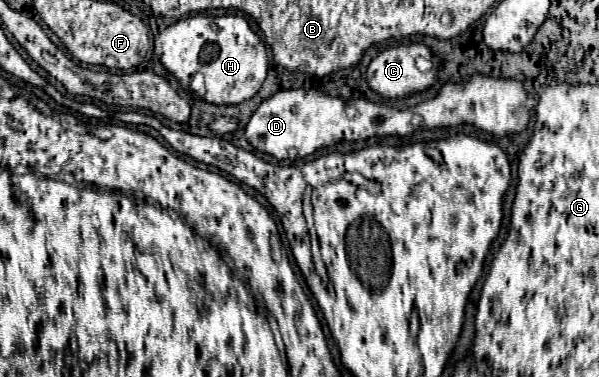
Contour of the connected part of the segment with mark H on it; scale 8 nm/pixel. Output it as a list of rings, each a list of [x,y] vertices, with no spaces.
[[[187,16],[167,26],[155,38],[155,56],[181,82],[187,84],[193,72],[205,76],[203,100],[211,104],[241,104],[253,98],[269,67],[267,48],[241,16]]]

